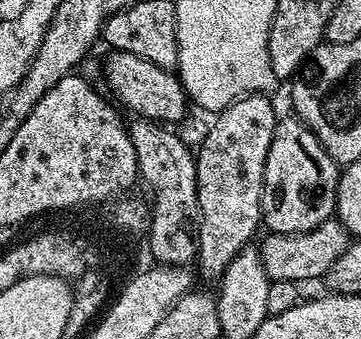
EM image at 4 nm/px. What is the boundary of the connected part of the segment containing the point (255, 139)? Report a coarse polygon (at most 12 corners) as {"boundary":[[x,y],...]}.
{"boundary":[[248,94],[195,151],[196,262],[223,278],[261,229],[278,121]]}

